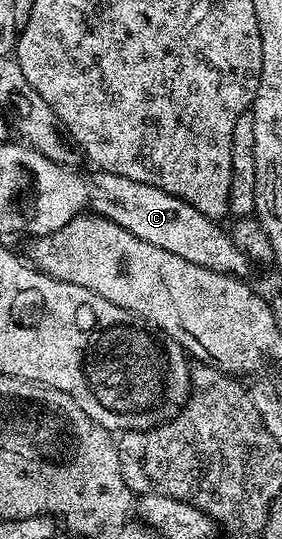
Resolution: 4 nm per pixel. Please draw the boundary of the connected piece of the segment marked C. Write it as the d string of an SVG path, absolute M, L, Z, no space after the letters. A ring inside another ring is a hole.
M42 154L24 156L24 160L28 160L28 168L24 168L24 176L16 180L16 184L20 184L20 192L16 192L16 196L22 197L25 202L29 233L57 232L78 215L78 210L88 209L130 230L130 234L142 238L142 242L151 242L154 246L162 246L162 250L170 250L170 254L178 254L178 258L186 258L186 262L241 278L249 275L249 258L232 241L231 235L225 229L223 232L213 217L194 210L194 206L182 198L166 190L158 190L158 186L146 186L146 182L122 178L122 174L96 170L93 176L87 176L84 172L72 172L76 170L55 164Z

